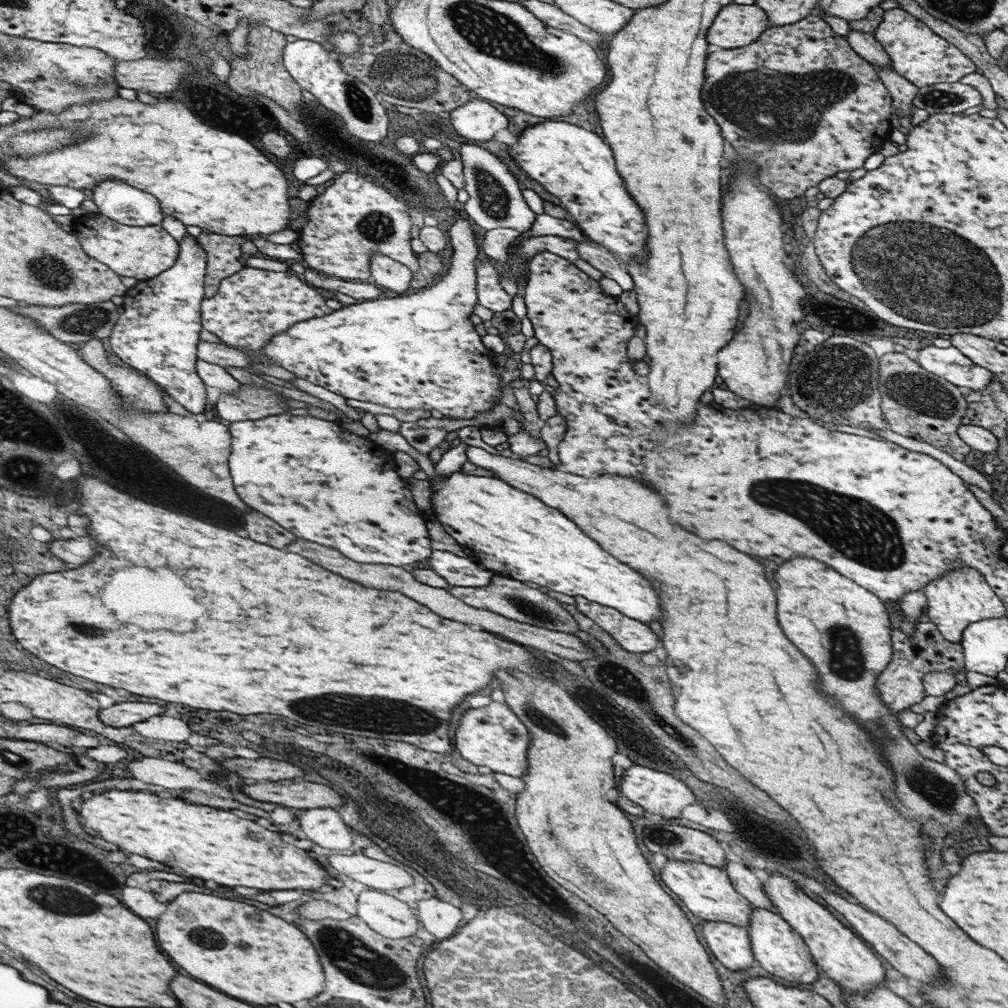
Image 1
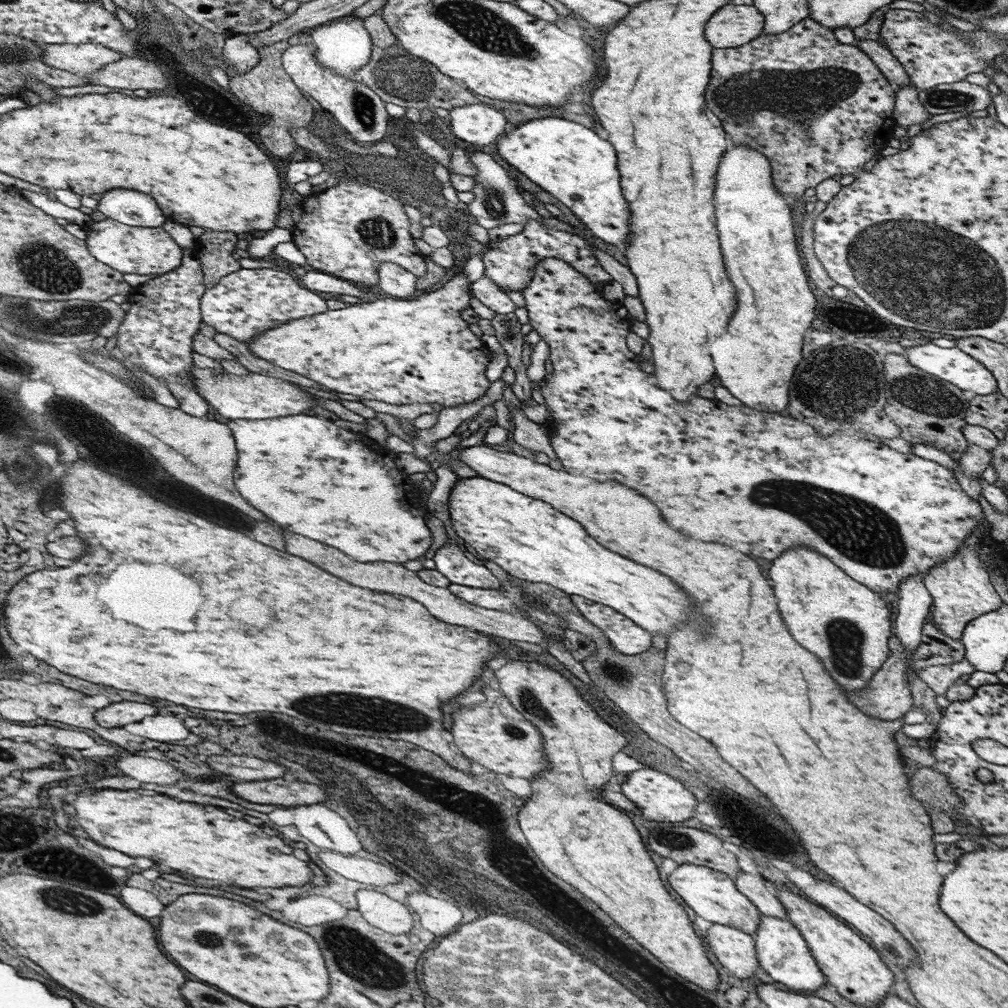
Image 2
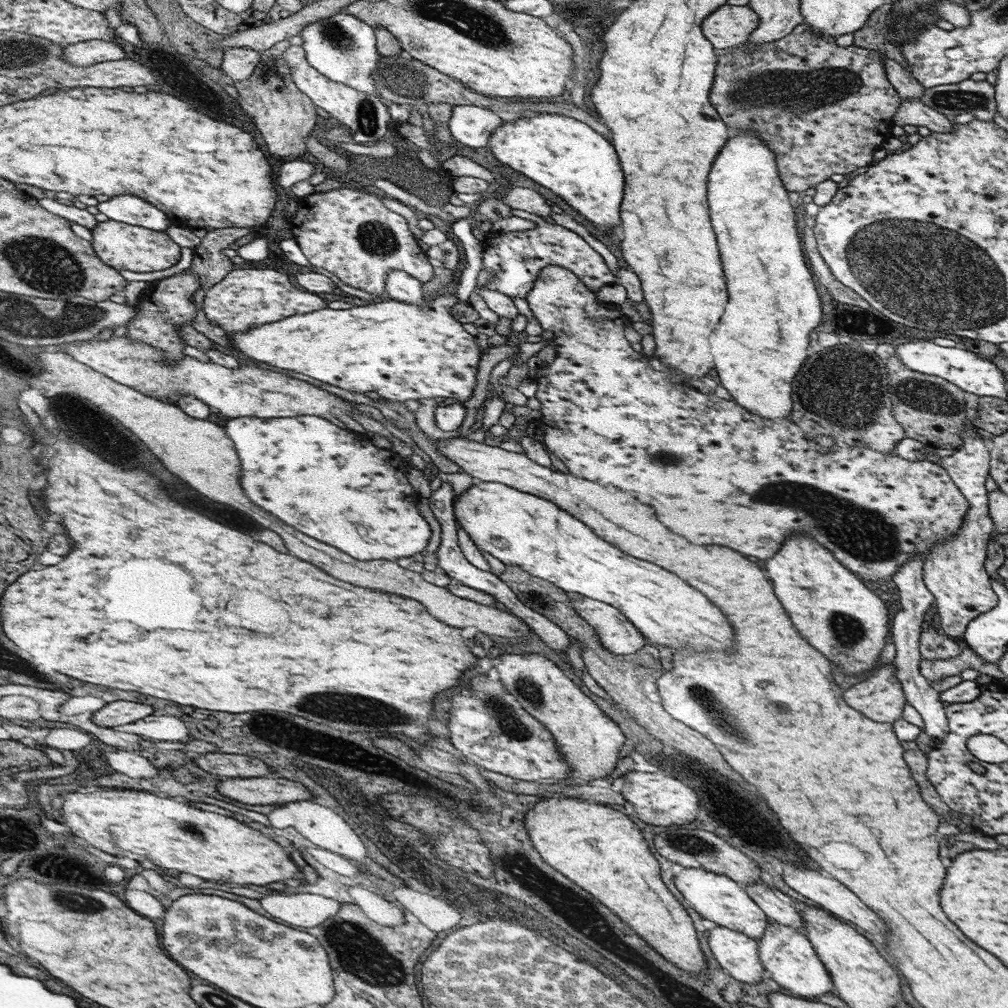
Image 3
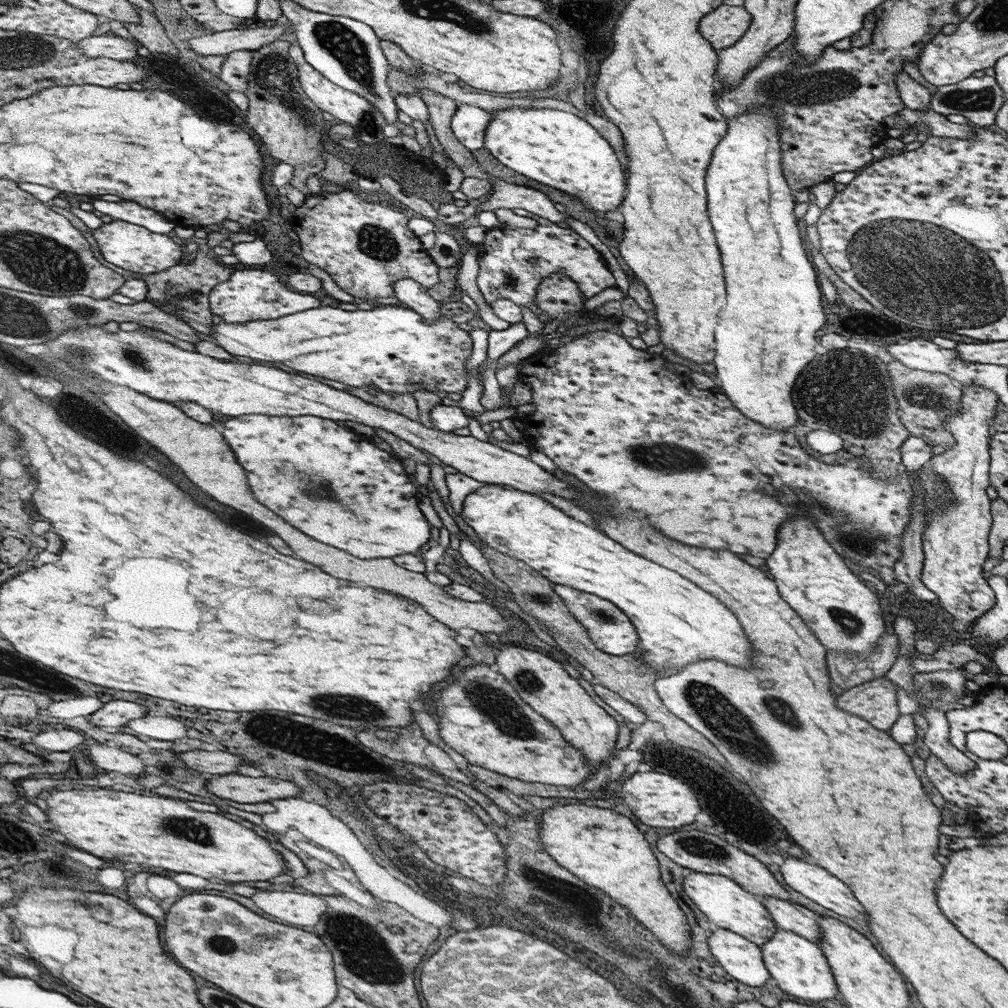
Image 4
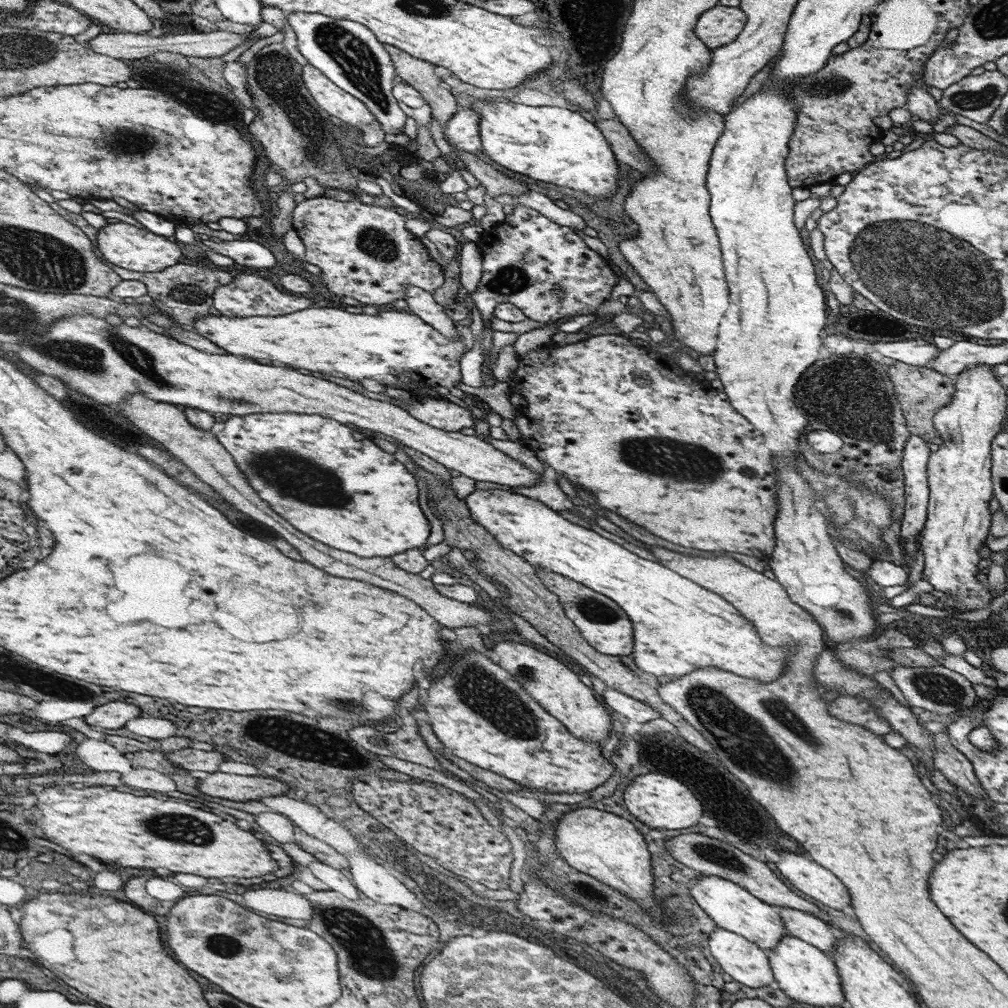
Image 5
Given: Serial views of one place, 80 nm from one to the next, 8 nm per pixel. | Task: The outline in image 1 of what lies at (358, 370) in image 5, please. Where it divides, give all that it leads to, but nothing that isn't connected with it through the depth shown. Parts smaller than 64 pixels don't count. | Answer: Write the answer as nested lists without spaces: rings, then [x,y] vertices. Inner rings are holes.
[[[464,217],[457,219],[449,229],[450,244],[452,244],[452,256],[450,256],[450,268],[448,272],[442,277],[442,280],[433,284],[430,288],[415,290],[410,292],[409,295],[399,295],[394,298],[381,297],[364,301],[361,303],[354,303],[346,305],[341,309],[321,316],[320,318],[305,320],[304,322],[296,323],[290,327],[286,332],[281,332],[276,335],[266,347],[263,348],[262,353],[269,356],[272,362],[276,362],[281,368],[285,368],[288,372],[292,372],[298,378],[304,378],[312,384],[318,384],[330,392],[340,394],[345,399],[354,398],[354,400],[362,400],[362,402],[372,402],[372,404],[381,404],[388,406],[388,408],[400,408],[400,410],[412,410],[415,408],[422,408],[422,410],[438,410],[444,417],[456,420],[470,420],[476,418],[477,414],[484,414],[486,408],[490,410],[501,399],[503,388],[500,386],[501,378],[494,374],[492,370],[492,360],[494,360],[494,352],[488,350],[478,332],[474,330],[474,323],[470,320],[472,313],[475,312],[475,306],[479,302],[478,297],[478,273],[476,272],[476,236],[472,232],[472,225],[469,220]]]

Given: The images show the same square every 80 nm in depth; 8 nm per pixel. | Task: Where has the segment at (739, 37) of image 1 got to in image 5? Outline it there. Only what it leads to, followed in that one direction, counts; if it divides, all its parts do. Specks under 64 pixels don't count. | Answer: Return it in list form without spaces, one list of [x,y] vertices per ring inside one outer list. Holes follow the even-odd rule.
[[[717,5],[700,15],[694,34],[709,49],[720,48],[736,41],[745,28],[745,22],[745,12],[740,7]]]

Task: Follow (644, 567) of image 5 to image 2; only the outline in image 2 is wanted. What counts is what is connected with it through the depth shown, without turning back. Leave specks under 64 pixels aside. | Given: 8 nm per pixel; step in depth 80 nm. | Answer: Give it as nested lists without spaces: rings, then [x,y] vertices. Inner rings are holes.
[[[480,477],[458,478],[449,495],[449,525],[454,529],[456,536],[468,542],[480,558],[496,562],[508,575],[528,583],[545,583],[571,596],[583,596],[588,600],[605,604],[633,620],[652,636],[663,634],[668,638],[674,630],[672,626],[680,624],[680,620],[702,620],[700,616],[692,616],[692,602],[678,588],[678,584],[672,584],[668,576],[662,576],[652,568],[644,568],[604,548],[604,545],[598,544],[587,533],[580,521],[559,512],[546,501],[527,496],[510,485]]]

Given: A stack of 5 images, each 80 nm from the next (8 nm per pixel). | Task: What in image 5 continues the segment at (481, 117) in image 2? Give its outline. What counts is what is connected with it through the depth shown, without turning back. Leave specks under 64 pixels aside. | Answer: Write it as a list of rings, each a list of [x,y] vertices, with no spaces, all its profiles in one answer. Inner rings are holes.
[[[470,105],[465,107],[466,110],[450,117],[444,134],[454,150],[476,154],[483,146],[479,129],[481,114]]]

